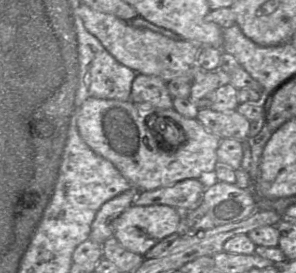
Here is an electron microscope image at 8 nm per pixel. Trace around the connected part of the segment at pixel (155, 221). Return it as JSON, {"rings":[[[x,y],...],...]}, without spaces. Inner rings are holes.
{"rings":[[[131,205],[116,219],[114,236],[126,249],[144,256],[162,239],[178,231],[181,214],[166,205]]]}

